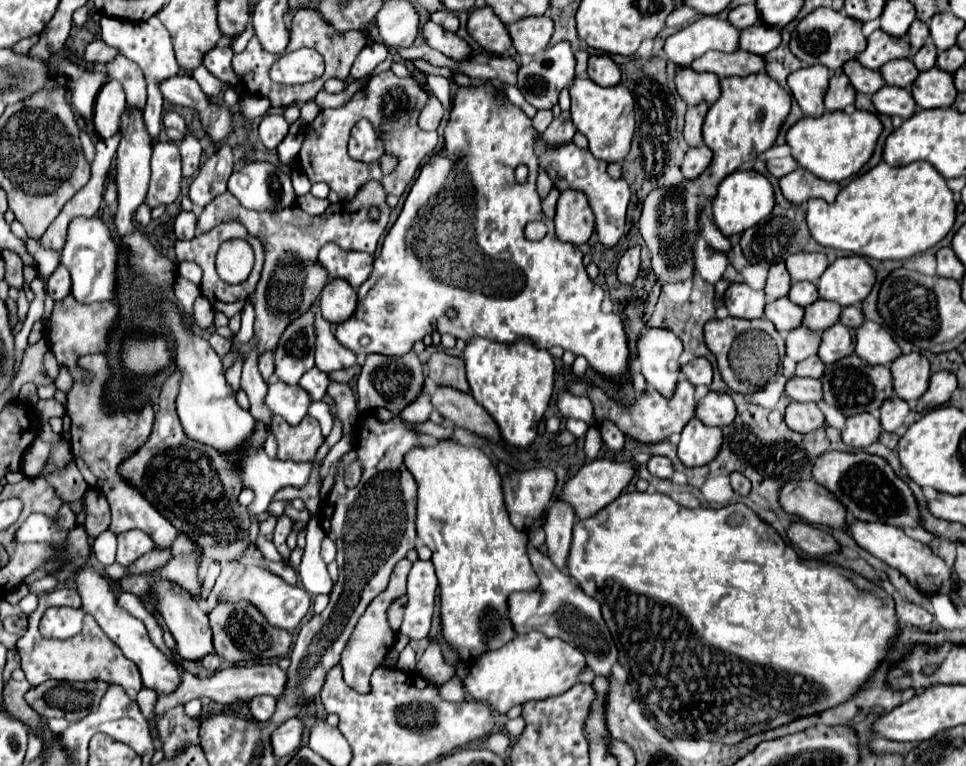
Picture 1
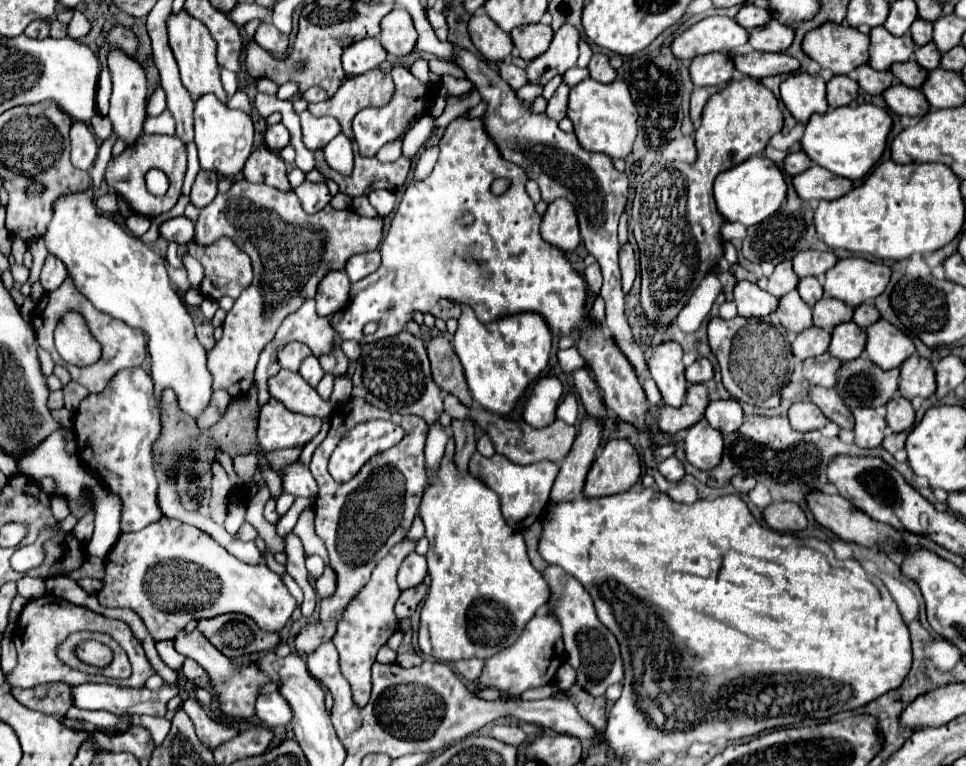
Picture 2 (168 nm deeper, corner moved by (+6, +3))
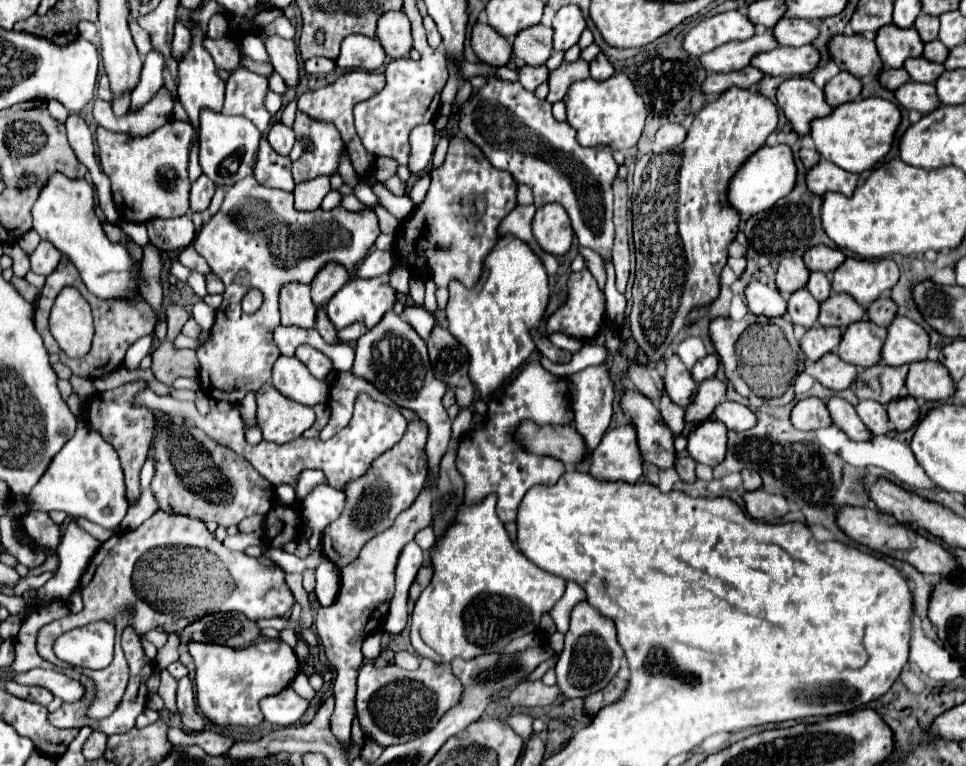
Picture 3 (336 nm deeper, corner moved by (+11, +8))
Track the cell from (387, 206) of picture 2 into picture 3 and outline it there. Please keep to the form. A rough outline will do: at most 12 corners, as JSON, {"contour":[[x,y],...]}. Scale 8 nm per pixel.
{"contour":[[374,186],[380,204],[404,222],[416,210],[408,196],[394,196]]}

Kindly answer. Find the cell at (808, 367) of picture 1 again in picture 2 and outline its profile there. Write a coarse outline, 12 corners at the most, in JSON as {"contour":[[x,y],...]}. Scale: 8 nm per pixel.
{"contour":[[829,353],[803,361],[803,377],[821,387],[837,383],[841,361]]}

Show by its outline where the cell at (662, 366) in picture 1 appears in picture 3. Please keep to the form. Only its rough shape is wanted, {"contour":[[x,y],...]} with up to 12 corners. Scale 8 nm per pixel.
{"contour":[[676,354],[666,358],[666,394],[686,408],[698,384]]}

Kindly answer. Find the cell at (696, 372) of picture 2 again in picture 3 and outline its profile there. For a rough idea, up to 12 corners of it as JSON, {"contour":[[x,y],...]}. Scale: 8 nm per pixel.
{"contour":[[710,354],[694,364],[692,378],[704,382],[718,370],[718,356]]}

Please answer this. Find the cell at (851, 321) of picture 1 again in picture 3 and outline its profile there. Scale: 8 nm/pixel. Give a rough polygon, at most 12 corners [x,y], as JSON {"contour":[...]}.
{"contour":[[878,298],[868,306],[868,320],[888,326],[898,312],[890,298]]}

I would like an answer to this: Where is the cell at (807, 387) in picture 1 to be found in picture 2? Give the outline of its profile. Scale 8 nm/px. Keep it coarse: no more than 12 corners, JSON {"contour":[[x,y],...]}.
{"contour":[[811,385],[807,397],[827,419],[853,429],[853,415],[835,389]]}

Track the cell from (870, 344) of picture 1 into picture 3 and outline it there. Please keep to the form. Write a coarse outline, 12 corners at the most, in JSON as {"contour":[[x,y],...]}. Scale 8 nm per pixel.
{"contour":[[910,318],[888,326],[882,362],[902,366],[924,360],[928,332]]}

